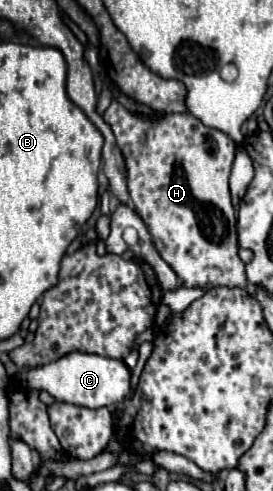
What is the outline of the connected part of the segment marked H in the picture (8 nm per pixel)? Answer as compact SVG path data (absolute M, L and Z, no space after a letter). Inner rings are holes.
M112 99L104 111L104 121L112 127L116 143L124 155L128 171L128 193L136 213L148 225L160 257L174 269L184 287L200 287L204 291L214 287L242 287L246 289L244 261L238 257L236 215L230 201L228 177L234 163L236 143L222 131L202 125L188 113L170 113L156 121L144 121L132 115L124 105Z

